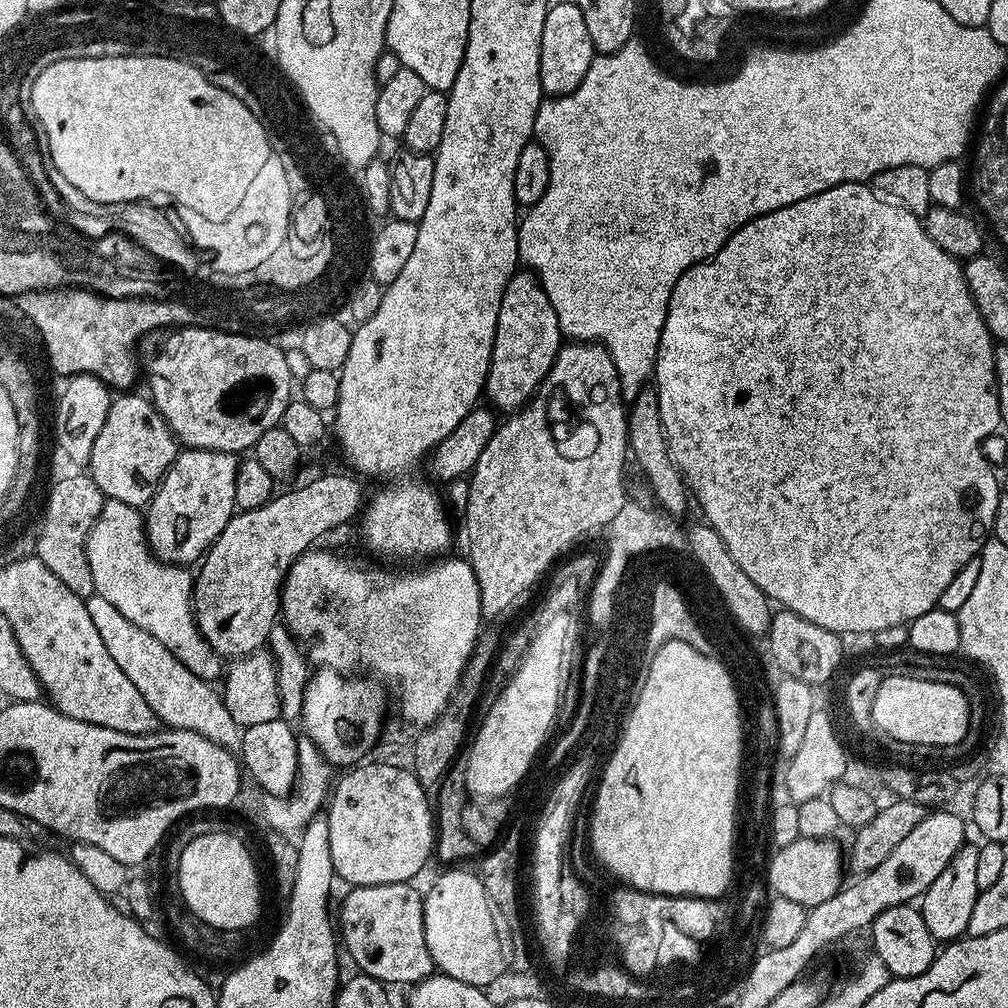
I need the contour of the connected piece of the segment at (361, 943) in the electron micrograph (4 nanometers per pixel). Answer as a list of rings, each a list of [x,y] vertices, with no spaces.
[[[415,883],[403,884],[361,884],[347,889],[344,901],[338,912],[338,936],[342,948],[348,951],[348,956],[357,964],[363,975],[381,980],[386,986],[404,984],[411,986],[427,976],[433,975],[434,965],[430,958],[430,950],[426,946],[426,930],[424,929],[424,897],[421,889],[415,888]]]

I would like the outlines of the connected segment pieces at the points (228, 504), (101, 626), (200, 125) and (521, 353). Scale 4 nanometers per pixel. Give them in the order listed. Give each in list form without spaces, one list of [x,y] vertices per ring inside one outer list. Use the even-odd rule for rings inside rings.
[[[184,448],[177,455],[143,517],[147,542],[156,559],[170,565],[192,566],[203,557],[237,511],[234,478],[239,465],[235,452]]]
[[[93,594],[87,597],[86,603],[90,619],[98,629],[98,638],[102,638],[102,642],[106,642],[106,650],[110,650],[110,658],[114,658],[122,674],[134,682],[138,694],[146,698],[146,706],[154,710],[161,725],[194,730],[194,734],[202,734],[210,738],[210,742],[229,750],[237,747],[237,724],[224,704],[223,695],[211,683],[192,674],[174,654],[170,654],[170,650],[166,650],[162,642],[134,626],[134,622],[124,618],[104,598]]]
[[[120,56],[55,61],[38,75],[30,99],[34,114],[38,114],[38,122],[42,122],[46,130],[48,149],[54,158],[54,166],[58,166],[62,178],[66,178],[70,186],[78,186],[78,190],[82,190],[86,198],[94,198],[96,204],[131,204],[140,202],[140,192],[172,192],[176,200],[192,204],[195,213],[200,214],[202,219],[219,222],[240,201],[240,196],[244,196],[244,188],[248,188],[248,180],[256,176],[256,168],[264,164],[266,130],[262,130],[258,118],[254,118],[254,114],[237,96],[214,86],[212,79],[201,69],[174,57]]]
[[[517,270],[502,294],[502,306],[498,310],[498,326],[486,381],[486,396],[492,399],[491,407],[501,413],[504,411],[504,414],[523,408],[540,389],[561,347],[558,314],[554,314],[554,306],[550,306],[550,298],[546,298],[539,276],[531,270]]]

